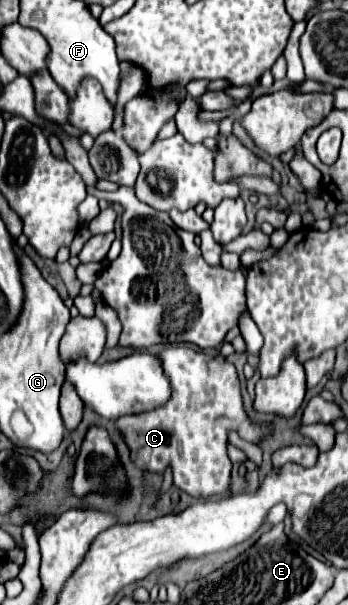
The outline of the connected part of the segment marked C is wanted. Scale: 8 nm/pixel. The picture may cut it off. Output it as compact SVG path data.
M183 342L166 344L156 356L170 380L170 400L154 410L118 418L114 424L116 432L124 436L136 466L152 472L164 472L170 466L174 484L194 498L222 494L230 486L232 470L232 462L226 454L228 430L238 430L244 440L254 444L260 442L266 430L250 424L242 408L236 368L222 356L212 358L195 345Z

